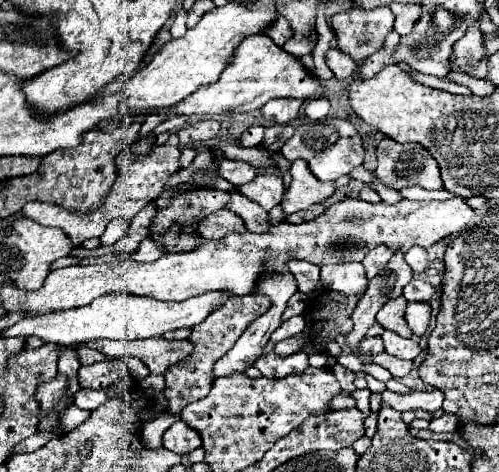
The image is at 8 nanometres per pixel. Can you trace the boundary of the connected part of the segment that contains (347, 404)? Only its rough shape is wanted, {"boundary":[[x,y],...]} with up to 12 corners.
{"boundary":[[346,392],[334,396],[330,410],[352,408],[356,402]]}

